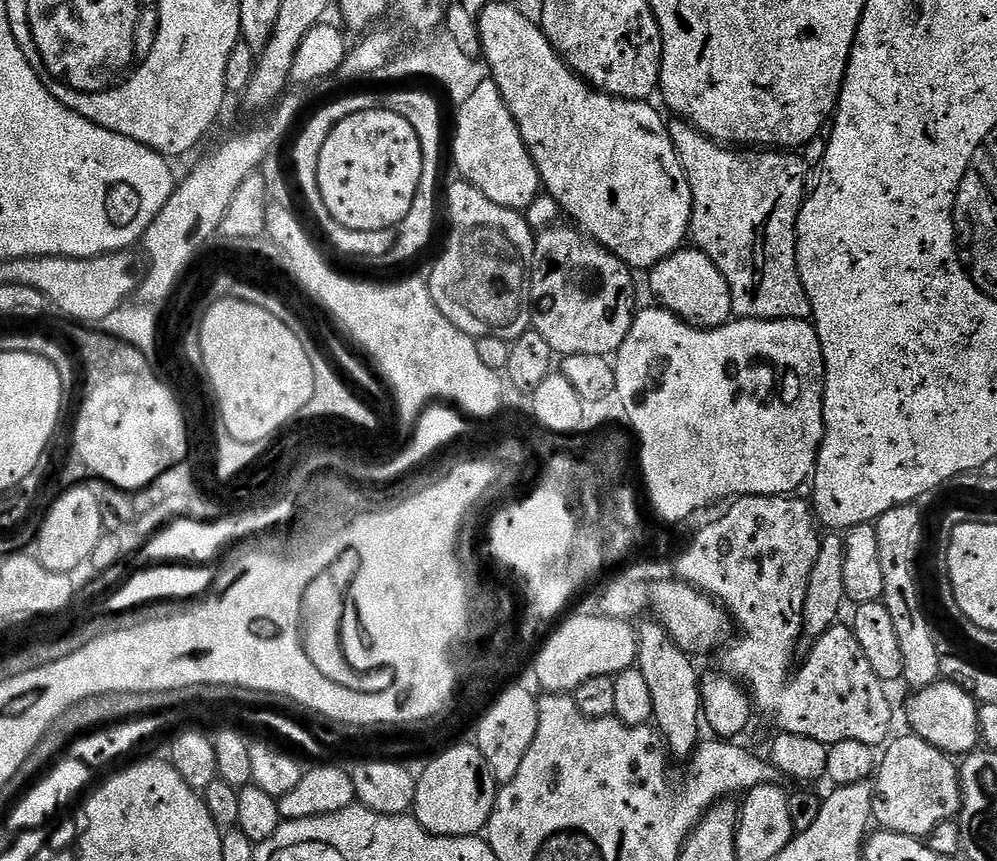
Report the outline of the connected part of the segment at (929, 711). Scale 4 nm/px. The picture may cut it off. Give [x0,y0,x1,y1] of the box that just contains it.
[908,682,981,758]

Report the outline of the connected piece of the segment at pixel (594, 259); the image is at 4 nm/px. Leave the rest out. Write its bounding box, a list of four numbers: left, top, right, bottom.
[530,226,637,357]

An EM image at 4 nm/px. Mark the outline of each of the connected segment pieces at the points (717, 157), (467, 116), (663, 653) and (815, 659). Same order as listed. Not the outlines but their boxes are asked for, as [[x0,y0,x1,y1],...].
[[672,126,812,322],[452,78,541,211],[635,618,702,762],[776,626,893,746]]

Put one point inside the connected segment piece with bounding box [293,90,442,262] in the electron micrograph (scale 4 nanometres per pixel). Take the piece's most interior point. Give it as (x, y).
(422, 111)

